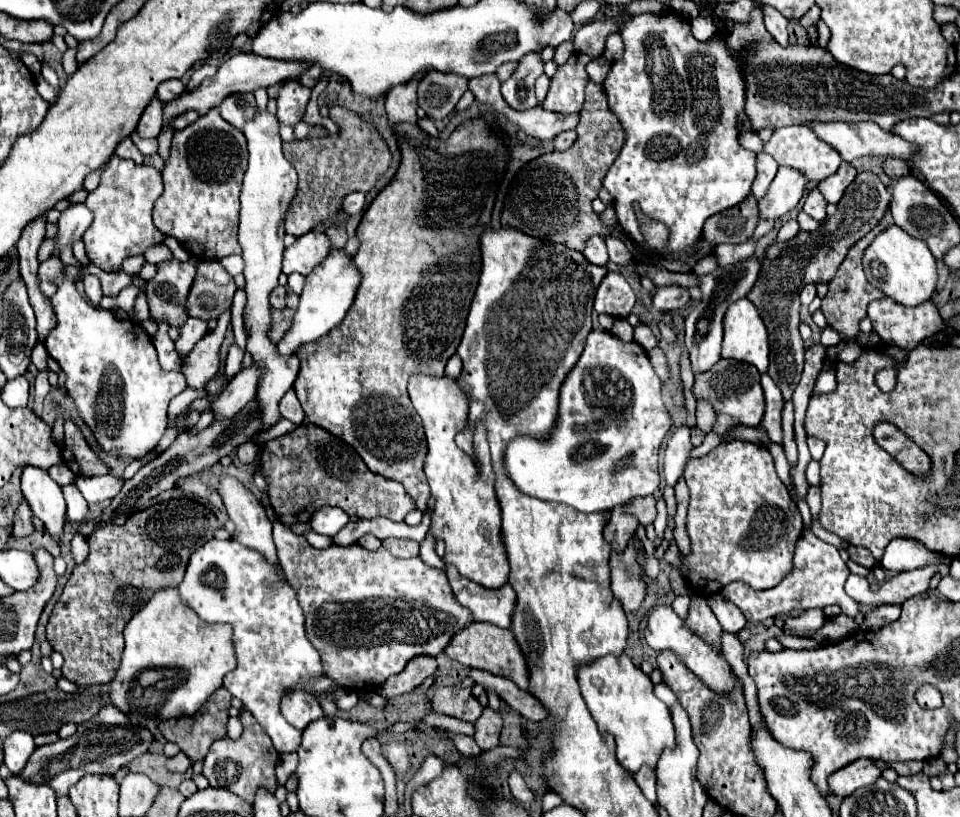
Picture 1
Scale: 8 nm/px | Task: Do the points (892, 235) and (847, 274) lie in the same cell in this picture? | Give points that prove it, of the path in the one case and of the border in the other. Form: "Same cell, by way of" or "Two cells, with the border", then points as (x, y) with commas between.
Two cells, with the border (875, 287), (865, 276), (862, 257), (865, 248), (869, 246), (872, 239), (875, 239), (878, 231), (884, 230), (884, 227), (894, 223)

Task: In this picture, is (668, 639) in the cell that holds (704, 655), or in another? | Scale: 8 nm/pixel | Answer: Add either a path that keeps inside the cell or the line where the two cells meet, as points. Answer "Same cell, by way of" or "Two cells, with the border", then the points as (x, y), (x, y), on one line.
Same cell, by way of (690, 641)

